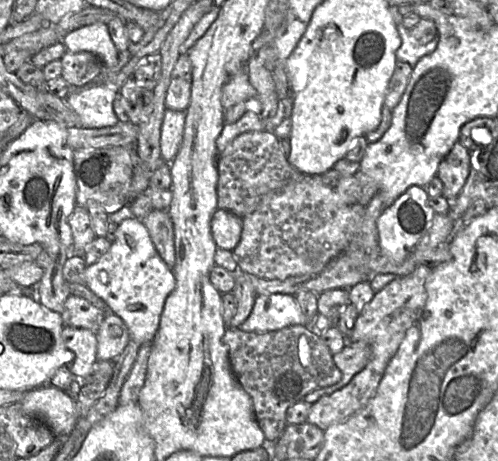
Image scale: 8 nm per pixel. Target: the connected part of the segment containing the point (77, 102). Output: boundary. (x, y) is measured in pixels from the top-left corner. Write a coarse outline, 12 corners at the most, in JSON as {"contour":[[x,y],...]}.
{"contour":[[91,82],[65,101],[82,128],[119,122],[113,88]]}

